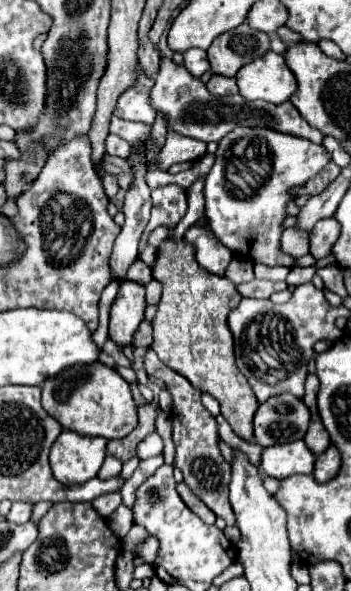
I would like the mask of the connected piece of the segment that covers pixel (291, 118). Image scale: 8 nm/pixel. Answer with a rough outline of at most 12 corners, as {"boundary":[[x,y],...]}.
{"boundary":[[160,56],[152,106],[168,128],[218,142],[234,126],[266,126],[314,144],[324,136],[292,102],[212,96]]}

